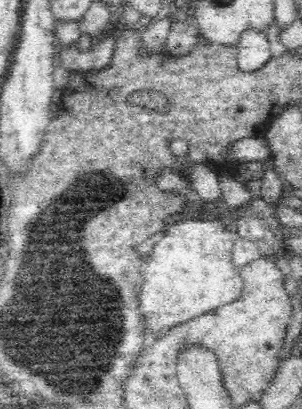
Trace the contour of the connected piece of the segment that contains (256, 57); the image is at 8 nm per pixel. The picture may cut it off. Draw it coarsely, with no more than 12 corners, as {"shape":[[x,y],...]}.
{"shape":[[247,31],[236,46],[239,71],[259,71],[272,57],[263,32]]}

